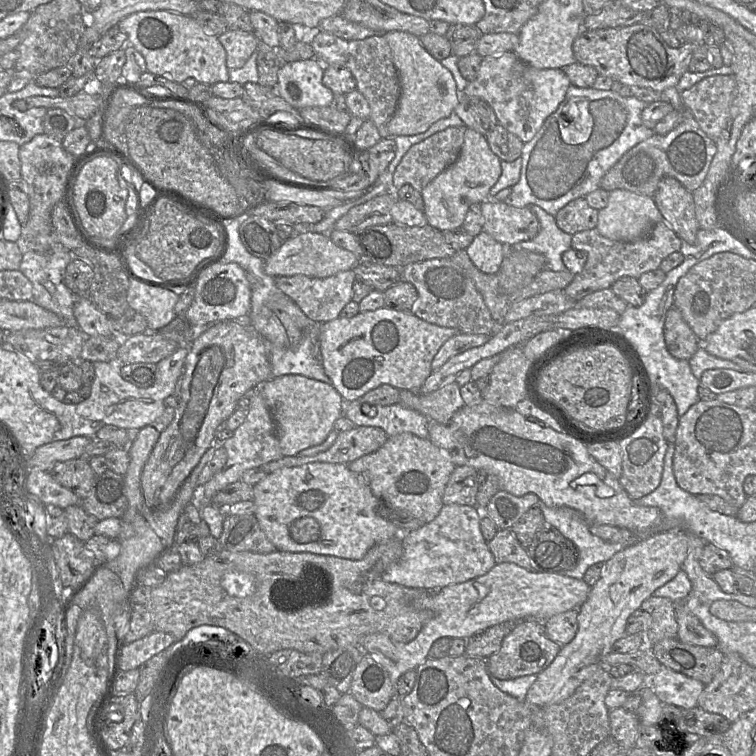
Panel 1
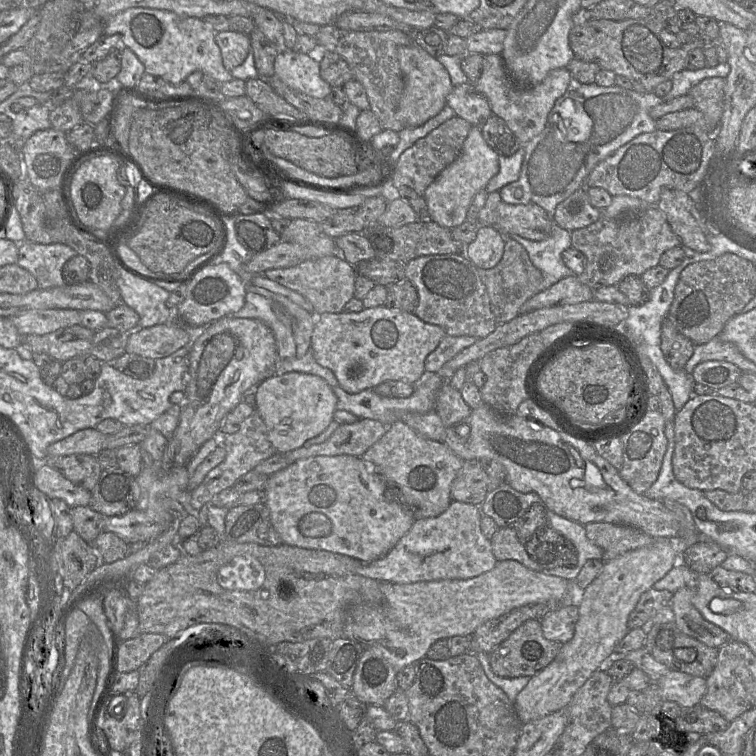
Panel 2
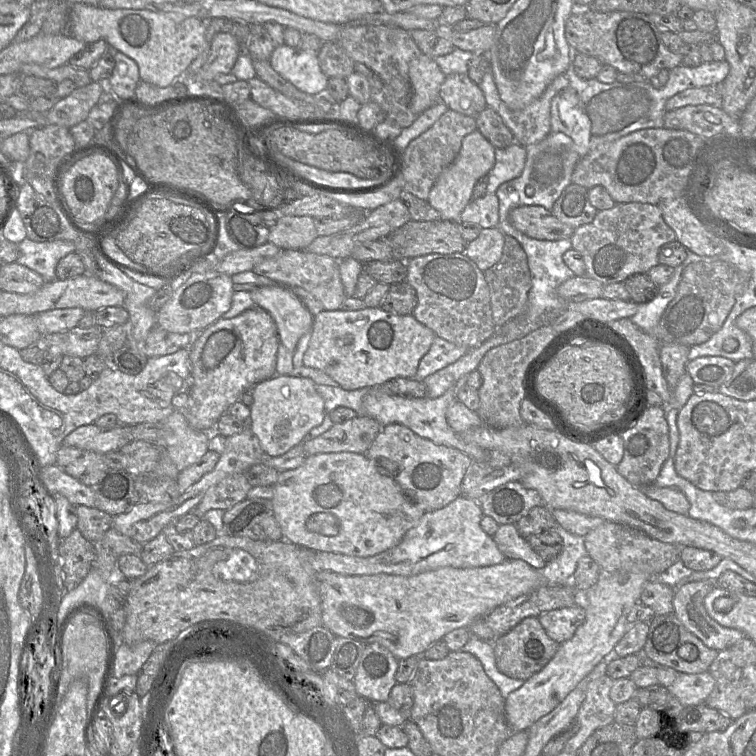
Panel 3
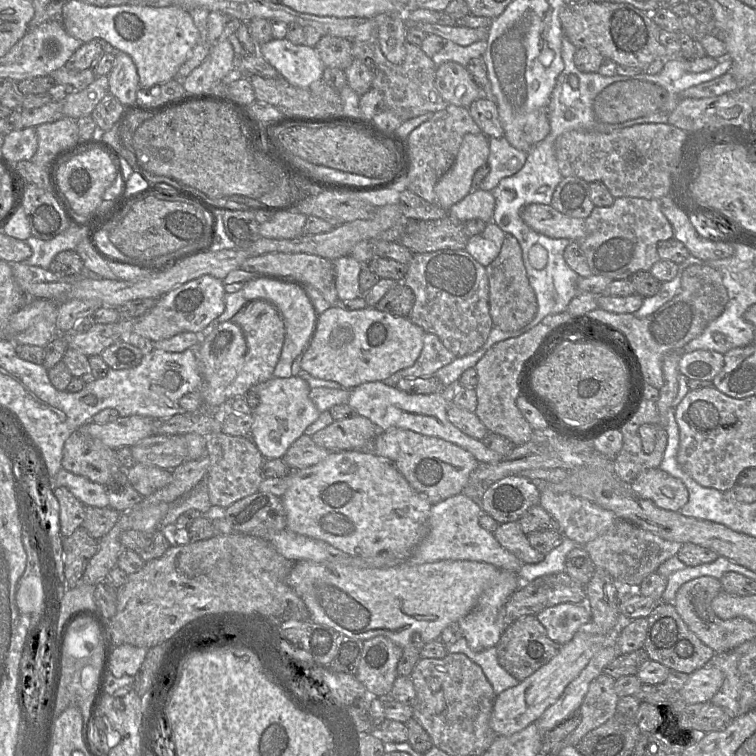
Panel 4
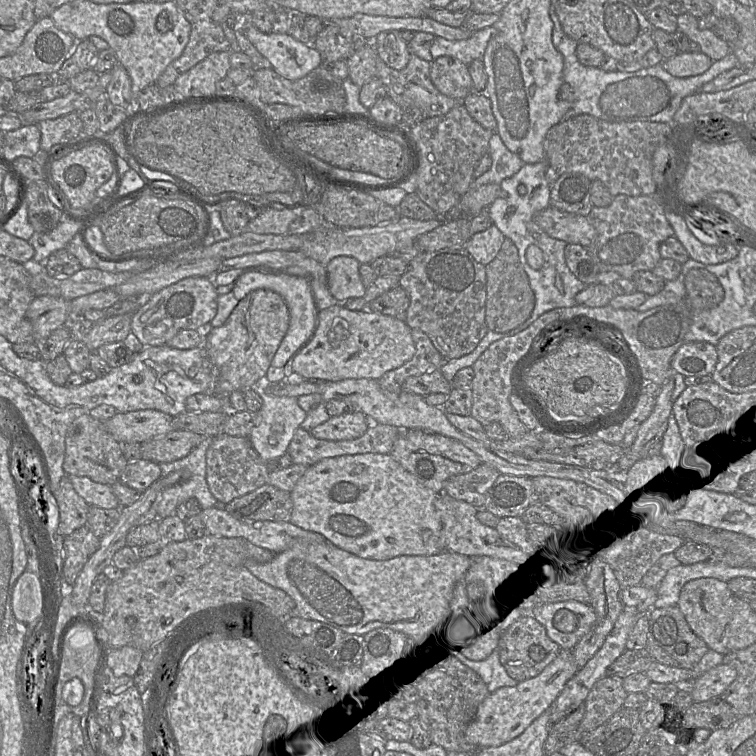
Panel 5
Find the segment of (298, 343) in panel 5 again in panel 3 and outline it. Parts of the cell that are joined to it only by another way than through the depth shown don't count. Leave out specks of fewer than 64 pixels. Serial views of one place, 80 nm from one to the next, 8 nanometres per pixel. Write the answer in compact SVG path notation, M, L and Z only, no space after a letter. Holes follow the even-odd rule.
M261 286L250 294L254 303L265 309L274 319L280 343L294 352L299 339L306 332L312 332L314 316L287 288Z

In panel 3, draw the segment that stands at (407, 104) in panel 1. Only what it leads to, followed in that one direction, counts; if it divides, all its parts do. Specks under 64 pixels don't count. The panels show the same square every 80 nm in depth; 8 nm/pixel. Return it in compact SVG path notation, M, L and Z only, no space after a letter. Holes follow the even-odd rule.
M421 54L409 65L409 78L412 87L410 109L420 115L439 100L439 91L446 75L434 58Z

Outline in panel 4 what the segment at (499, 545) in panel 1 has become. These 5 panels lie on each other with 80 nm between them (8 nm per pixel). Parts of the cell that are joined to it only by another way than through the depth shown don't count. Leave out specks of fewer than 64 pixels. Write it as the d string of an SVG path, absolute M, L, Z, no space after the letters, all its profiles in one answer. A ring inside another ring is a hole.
M519 521L499 524L493 534L499 544L523 564L536 564L545 557L529 544L528 537L522 531Z

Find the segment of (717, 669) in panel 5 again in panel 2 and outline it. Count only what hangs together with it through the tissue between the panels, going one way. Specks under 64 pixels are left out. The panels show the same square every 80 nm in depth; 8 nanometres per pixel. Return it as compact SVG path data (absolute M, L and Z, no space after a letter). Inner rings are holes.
M672 670L656 683L664 701L676 702L682 708L699 705L707 691L706 678Z

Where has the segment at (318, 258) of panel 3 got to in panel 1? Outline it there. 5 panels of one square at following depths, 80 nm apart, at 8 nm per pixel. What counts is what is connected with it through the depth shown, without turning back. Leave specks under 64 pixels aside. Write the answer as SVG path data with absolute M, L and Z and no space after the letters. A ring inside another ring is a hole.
M353 269L326 278L304 275L274 278L278 288L289 296L308 318L318 323L328 322L340 316L342 309L352 300L352 288L356 281Z

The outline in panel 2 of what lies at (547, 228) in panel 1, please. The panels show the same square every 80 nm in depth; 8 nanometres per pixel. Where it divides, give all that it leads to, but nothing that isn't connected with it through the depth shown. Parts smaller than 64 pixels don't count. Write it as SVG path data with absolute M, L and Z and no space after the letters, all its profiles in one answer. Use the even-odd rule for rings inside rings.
M554 224L551 235L542 241L528 240L516 234L504 236L514 239L524 247L530 261L546 280L546 289L573 275L562 260L562 253L572 247L570 231Z

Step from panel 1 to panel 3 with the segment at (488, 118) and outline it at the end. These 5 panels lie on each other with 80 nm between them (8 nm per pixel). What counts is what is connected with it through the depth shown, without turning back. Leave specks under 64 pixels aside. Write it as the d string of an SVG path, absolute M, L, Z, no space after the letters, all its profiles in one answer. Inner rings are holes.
M468 74L446 75L439 91L439 100L449 109L473 118L487 107L482 90Z

